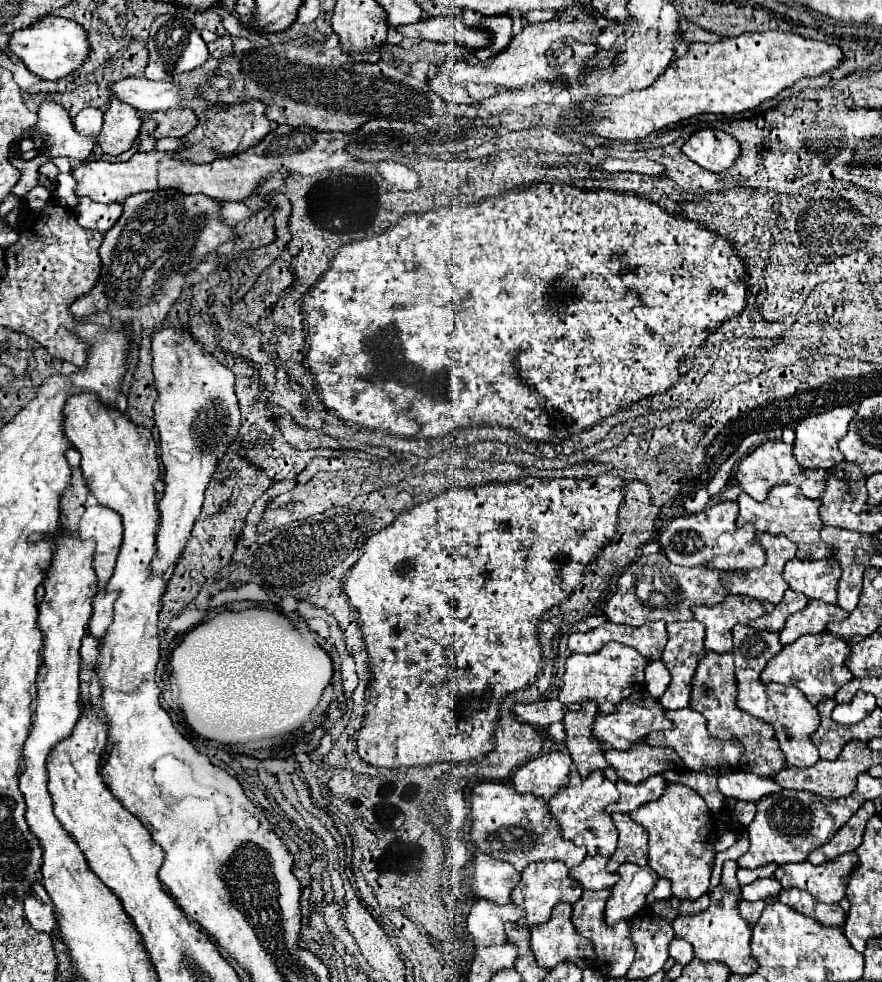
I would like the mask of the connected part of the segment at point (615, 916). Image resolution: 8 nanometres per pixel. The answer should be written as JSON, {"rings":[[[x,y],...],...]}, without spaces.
{"rings":[[[622,864],[618,868],[618,874],[620,880],[612,886],[612,894],[606,900],[604,910],[604,922],[608,926],[614,926],[620,920],[630,920],[638,910],[642,910],[646,894],[658,880],[658,874],[654,874],[650,866],[642,868],[634,864]]]}

